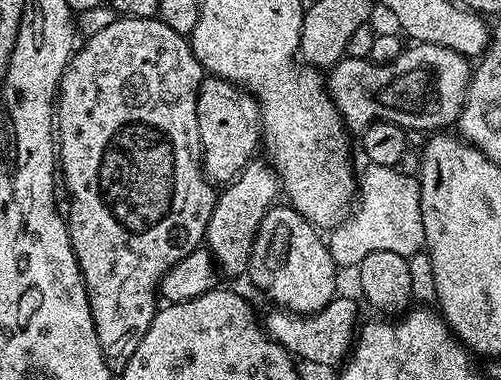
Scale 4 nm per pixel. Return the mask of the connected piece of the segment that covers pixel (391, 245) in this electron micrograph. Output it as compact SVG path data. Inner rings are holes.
M368 163L358 177L358 200L351 215L345 216L340 224L329 230L326 237L329 253L335 264L355 268L364 257L380 250L392 251L408 258L414 252L423 250L425 241L425 226L422 223L421 213L421 187L419 178L404 173L401 168Z

